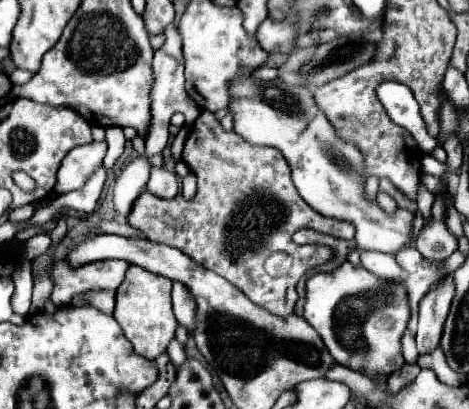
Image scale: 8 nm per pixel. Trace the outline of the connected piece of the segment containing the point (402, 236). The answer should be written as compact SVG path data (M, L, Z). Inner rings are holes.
M248 72L248 76L242 80L234 80L230 94L234 132L238 132L250 144L278 148L292 168L296 190L310 208L322 216L354 224L356 242L360 248L398 254L402 248L410 246L414 214L404 208L396 208L390 214L382 210L376 200L366 198L362 154L354 142L342 140L336 134L336 128L322 114L308 88L288 86L282 80L254 82Z

